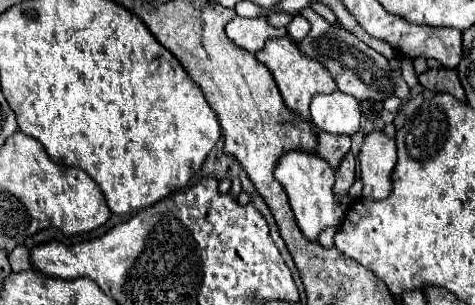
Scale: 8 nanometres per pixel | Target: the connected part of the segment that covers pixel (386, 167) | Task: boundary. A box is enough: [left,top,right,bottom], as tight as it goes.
[357,130,397,200]

